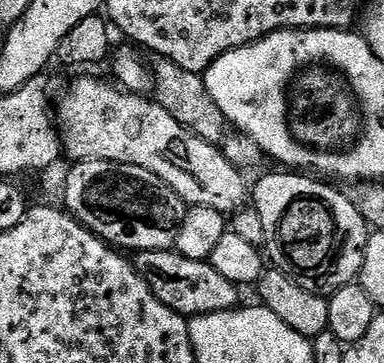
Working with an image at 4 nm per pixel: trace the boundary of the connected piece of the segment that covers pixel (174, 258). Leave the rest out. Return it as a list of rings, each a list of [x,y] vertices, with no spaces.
[[[169,250],[137,252],[134,263],[138,274],[148,283],[150,290],[154,290],[154,298],[185,318],[231,312],[241,303],[241,289],[230,282],[230,278],[222,278],[222,274],[218,274],[209,261],[186,258],[178,251]]]

